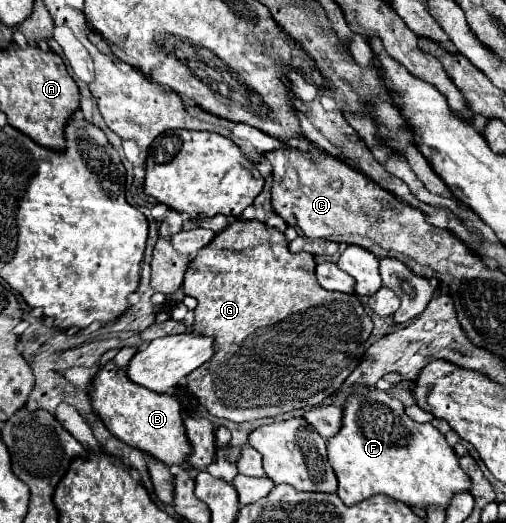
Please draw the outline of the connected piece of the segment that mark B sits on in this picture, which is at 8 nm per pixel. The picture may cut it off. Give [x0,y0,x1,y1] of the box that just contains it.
[89,363,193,471]

